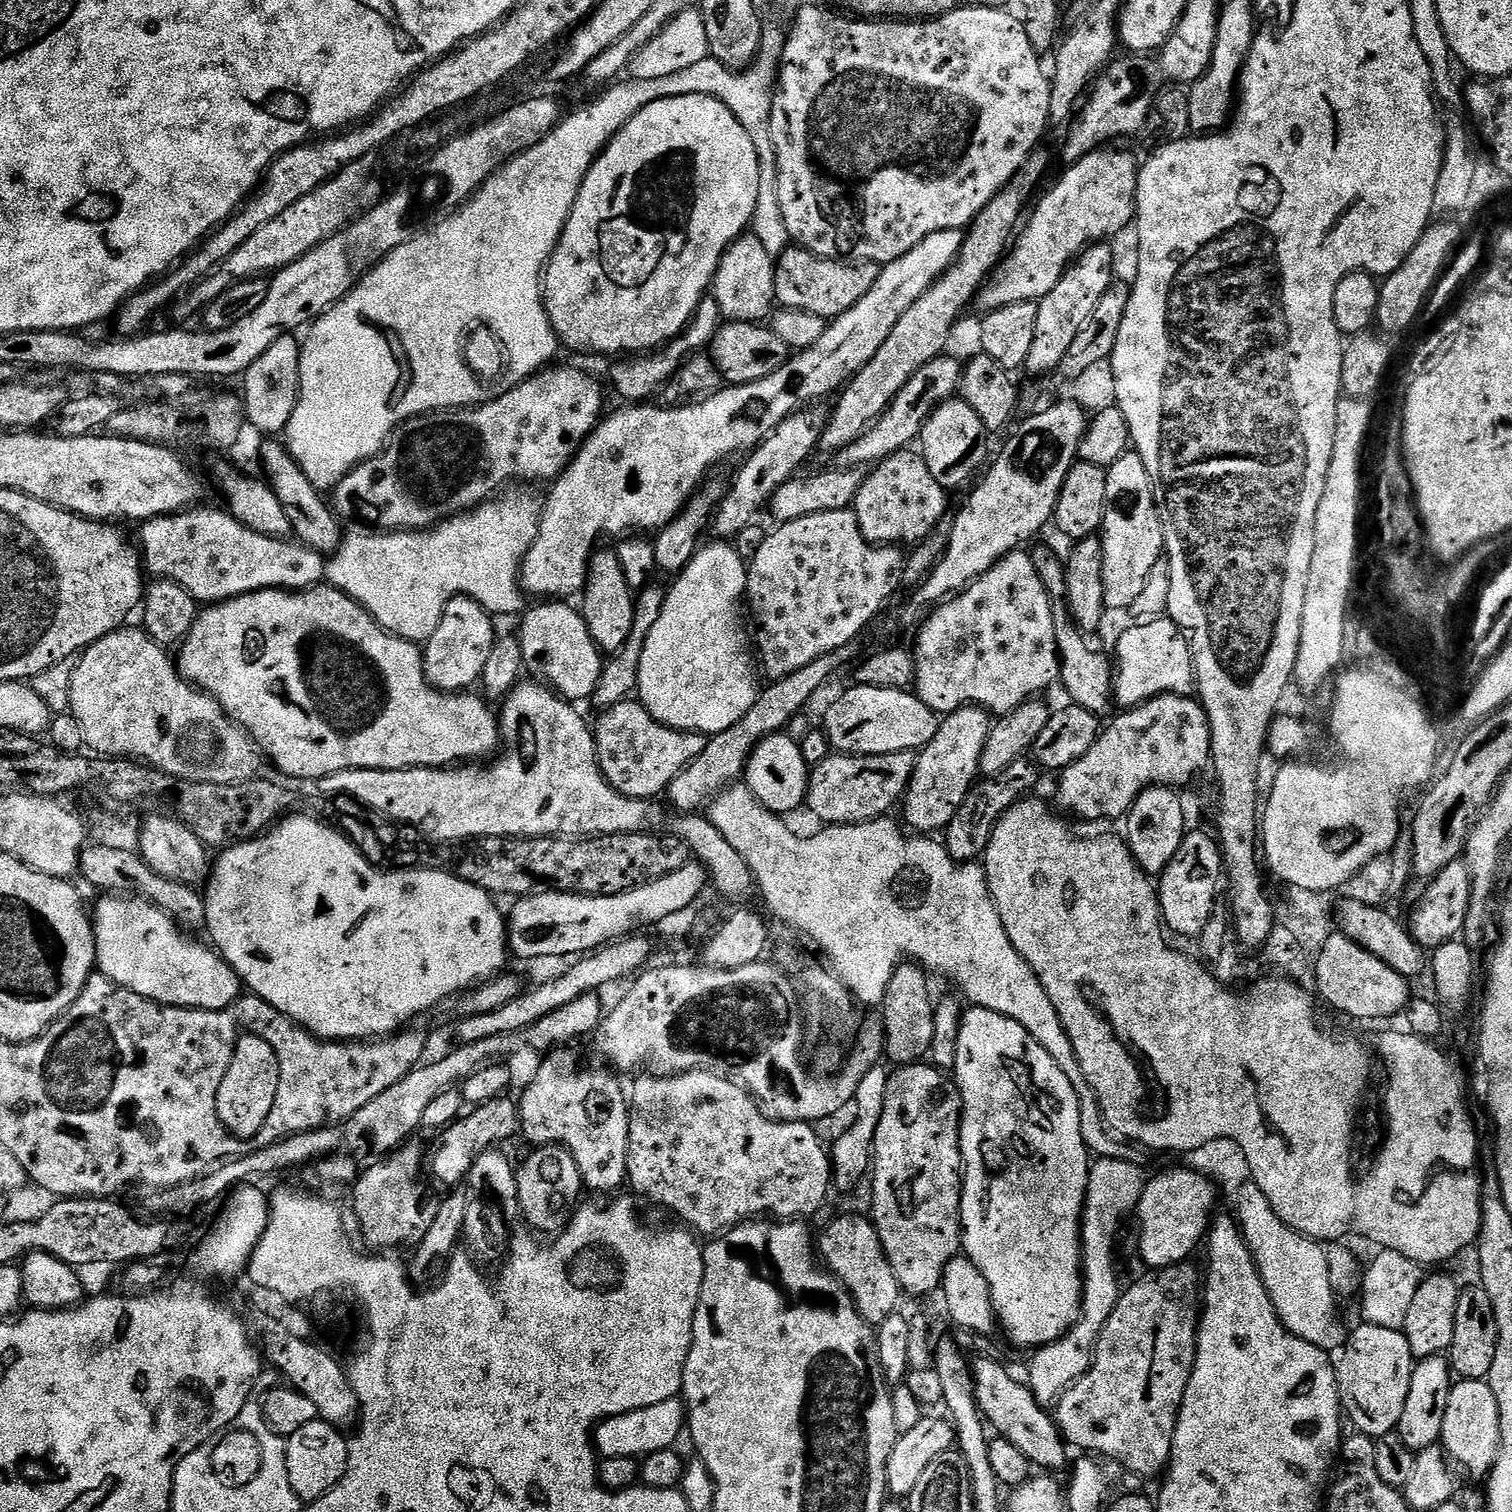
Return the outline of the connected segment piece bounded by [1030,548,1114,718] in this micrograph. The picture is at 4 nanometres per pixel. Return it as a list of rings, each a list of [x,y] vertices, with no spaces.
[[[1048,548],[1031,549],[1034,570],[1042,578],[1042,586],[1052,597],[1052,613],[1056,627],[1056,650],[1060,653],[1059,683],[1064,684],[1073,705],[1082,710],[1090,710],[1096,716],[1107,717],[1108,707],[1114,704],[1114,664],[1096,644],[1091,644],[1087,635],[1081,634],[1072,623],[1064,601],[1064,560],[1056,557]]]

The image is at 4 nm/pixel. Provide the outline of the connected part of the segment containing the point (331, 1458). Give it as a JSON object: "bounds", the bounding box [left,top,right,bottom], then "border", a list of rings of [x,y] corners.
{"bounds":[285,1418,349,1504],"border":[[[317,1418],[287,1437],[285,1458],[288,1481],[304,1504],[320,1500],[348,1472],[349,1441],[339,1429]]]}

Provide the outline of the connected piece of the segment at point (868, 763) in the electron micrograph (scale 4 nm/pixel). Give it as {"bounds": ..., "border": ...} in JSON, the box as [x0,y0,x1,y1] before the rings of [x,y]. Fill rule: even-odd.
{"bounds":[806,752,916,826],"border":[[[895,752],[881,756],[845,756],[830,754],[811,769],[808,777],[808,795],[806,808],[809,808],[824,826],[834,824],[861,824],[867,820],[879,820],[887,817],[892,807],[901,803],[912,781],[912,772],[916,768],[916,752]]]}

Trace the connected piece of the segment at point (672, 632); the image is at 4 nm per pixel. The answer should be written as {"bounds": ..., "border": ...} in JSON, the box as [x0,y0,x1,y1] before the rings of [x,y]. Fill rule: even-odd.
{"bounds":[636,542,758,734],"border":[[[712,542],[709,548],[701,547],[696,555],[692,557],[691,562],[680,571],[679,576],[671,581],[672,589],[667,589],[664,597],[664,604],[660,608],[660,613],[656,616],[656,621],[652,624],[652,629],[648,632],[648,637],[644,639],[644,649],[640,652],[640,664],[636,668],[636,692],[638,693],[639,703],[644,705],[644,709],[650,713],[658,722],[666,725],[668,728],[677,728],[679,732],[699,732],[701,734],[715,734],[722,730],[730,730],[734,722],[738,722],[754,706],[758,695],[756,688],[756,672],[752,669],[752,660],[754,664],[754,652],[750,647],[750,636],[740,625],[740,612],[742,616],[742,601],[746,596],[748,587],[748,570],[746,560],[739,556],[728,542]]]}

